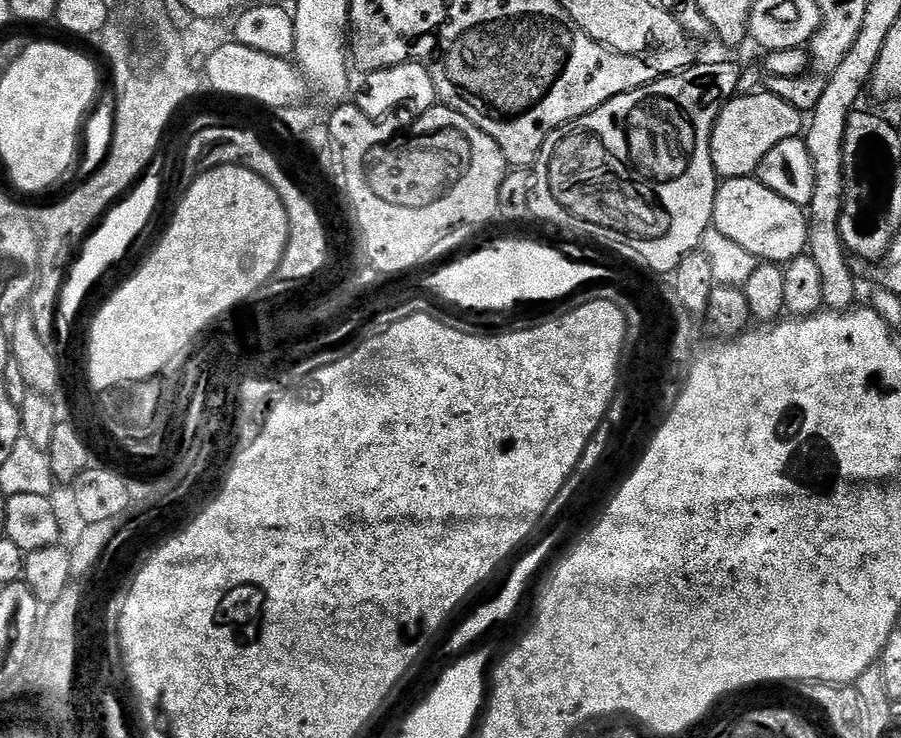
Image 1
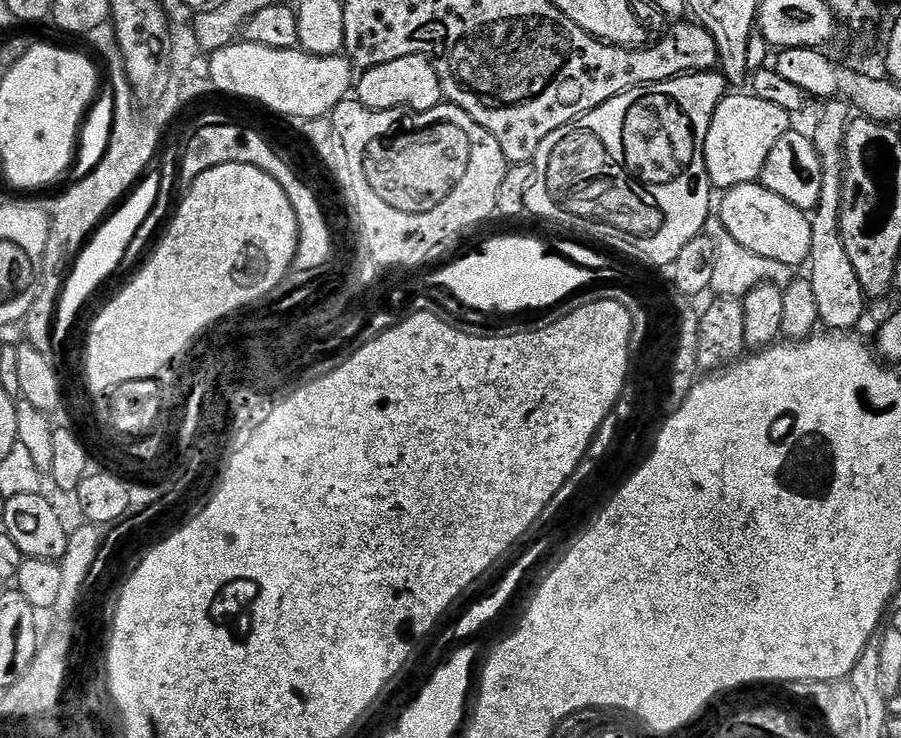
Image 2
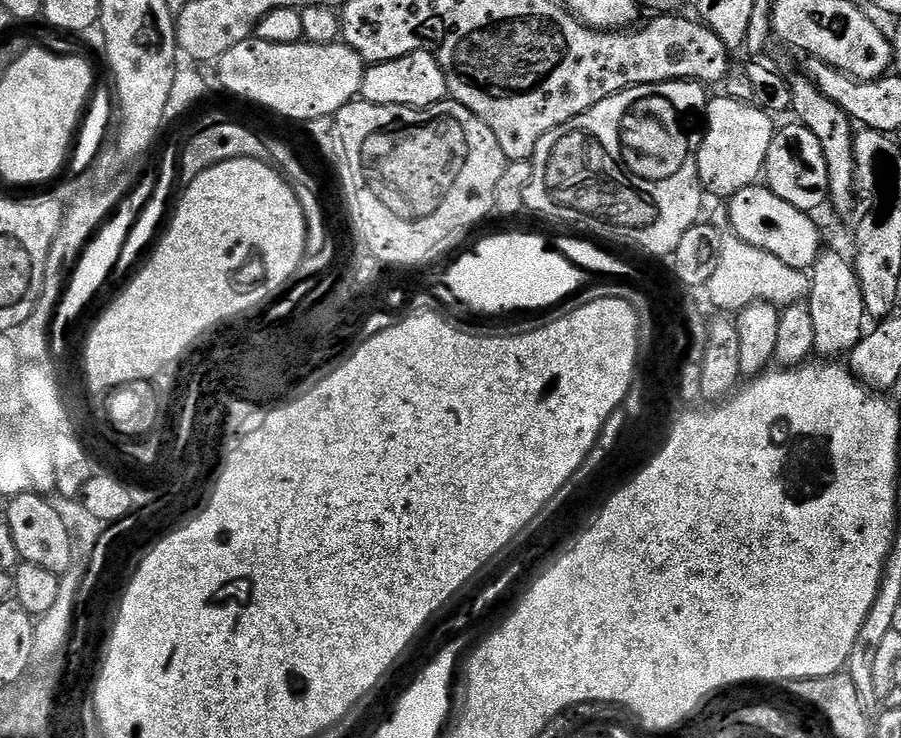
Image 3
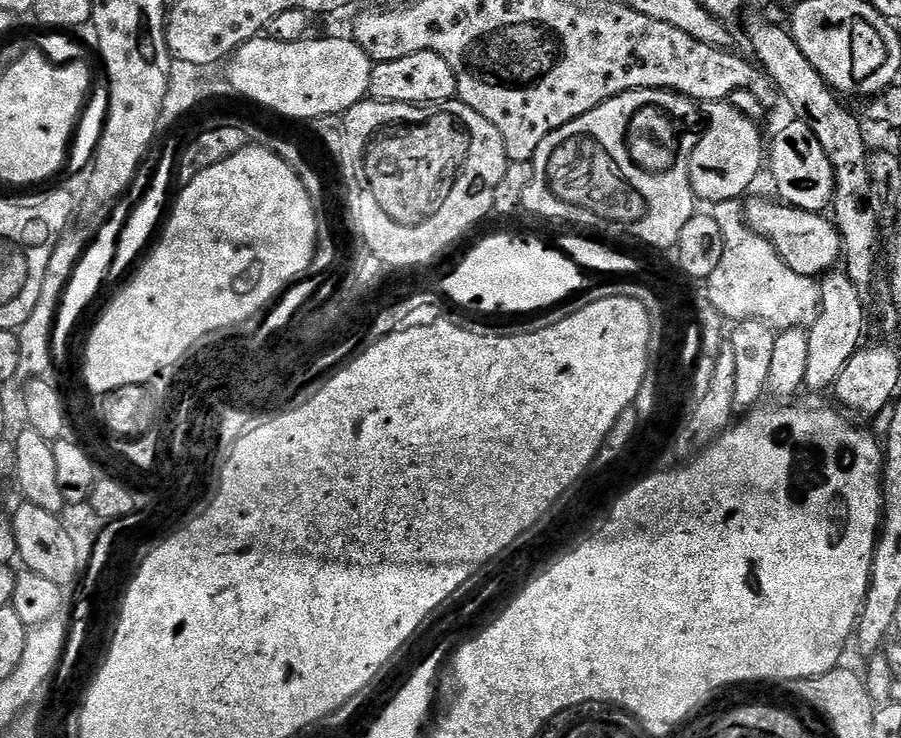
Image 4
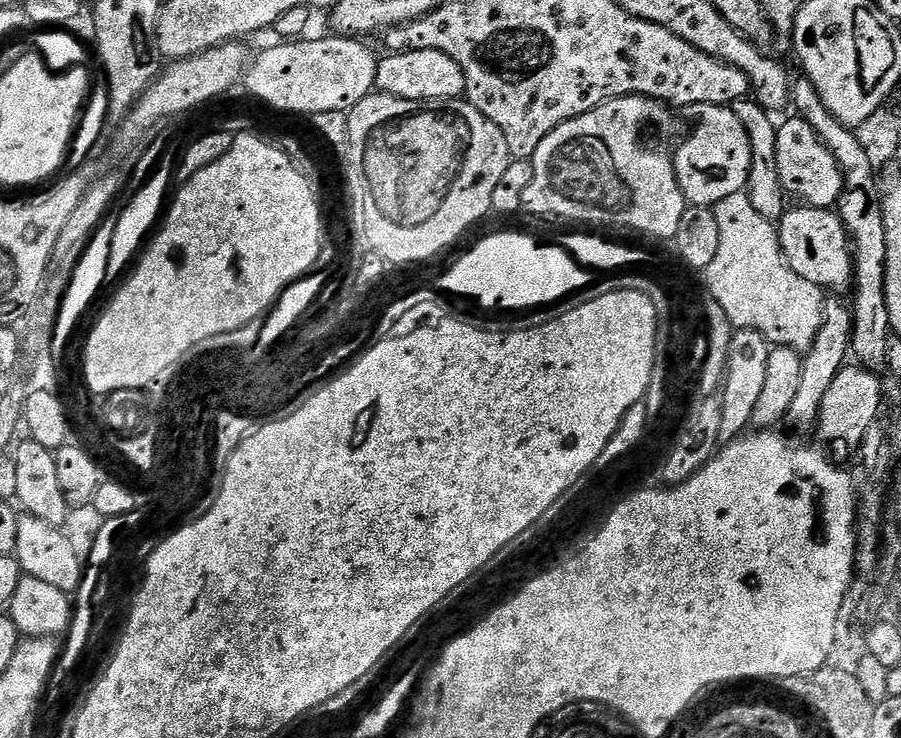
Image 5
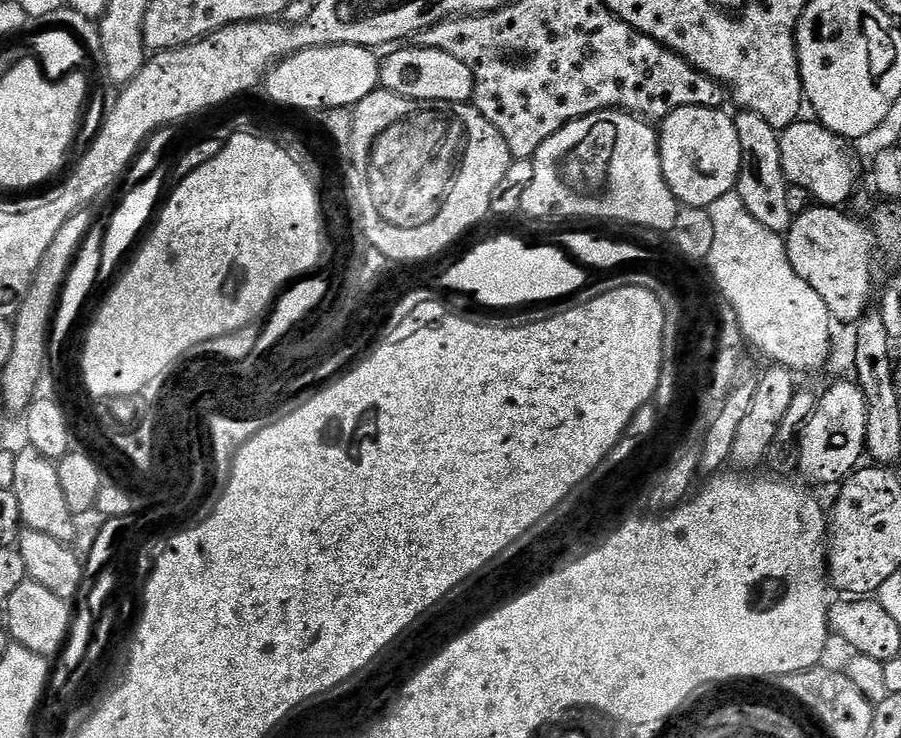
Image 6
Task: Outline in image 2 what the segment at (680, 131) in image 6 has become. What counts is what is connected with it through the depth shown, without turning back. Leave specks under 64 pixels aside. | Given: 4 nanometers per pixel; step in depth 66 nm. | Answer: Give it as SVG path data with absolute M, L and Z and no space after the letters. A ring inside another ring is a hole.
M744 94L725 95L718 110L714 110L714 118L706 134L706 170L712 179L712 187L716 190L757 183L770 150L774 150L774 142L778 142L778 138L785 136L793 127L793 117L782 110L782 106L774 106L774 102L766 102L754 94L740 95Z

